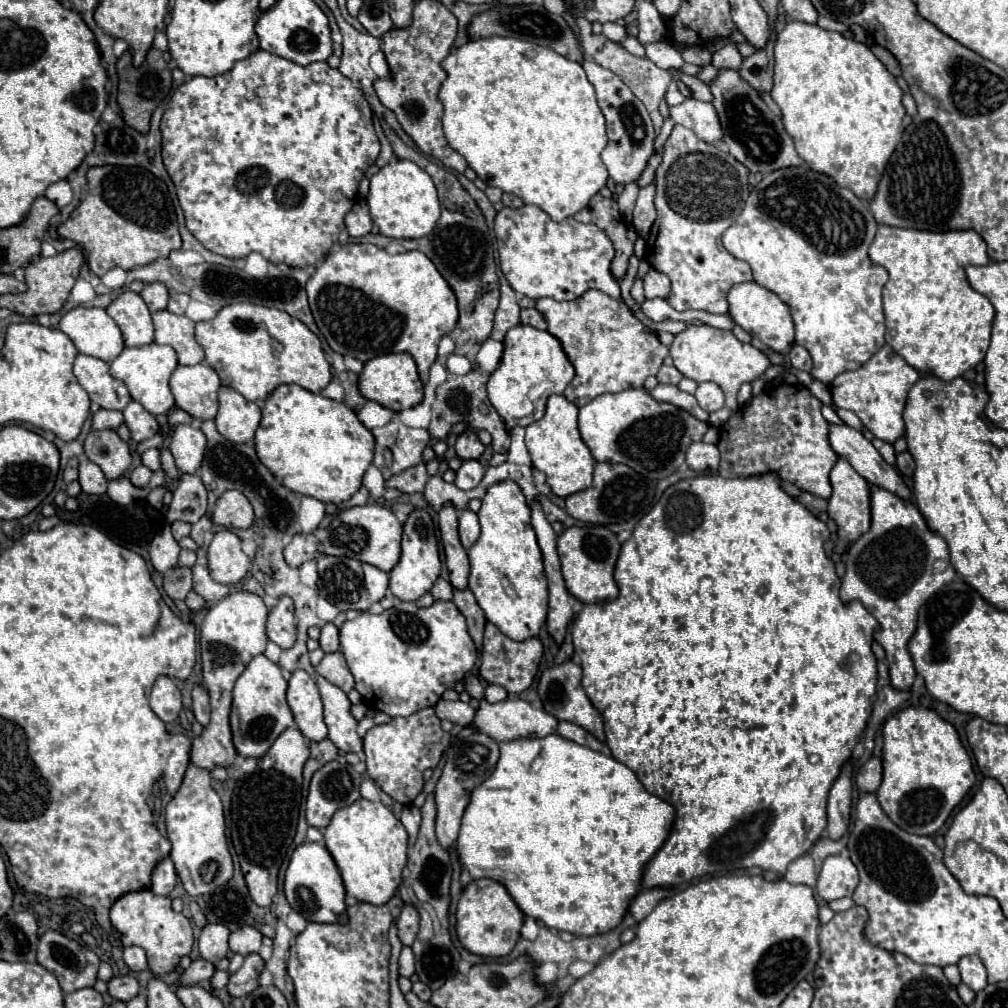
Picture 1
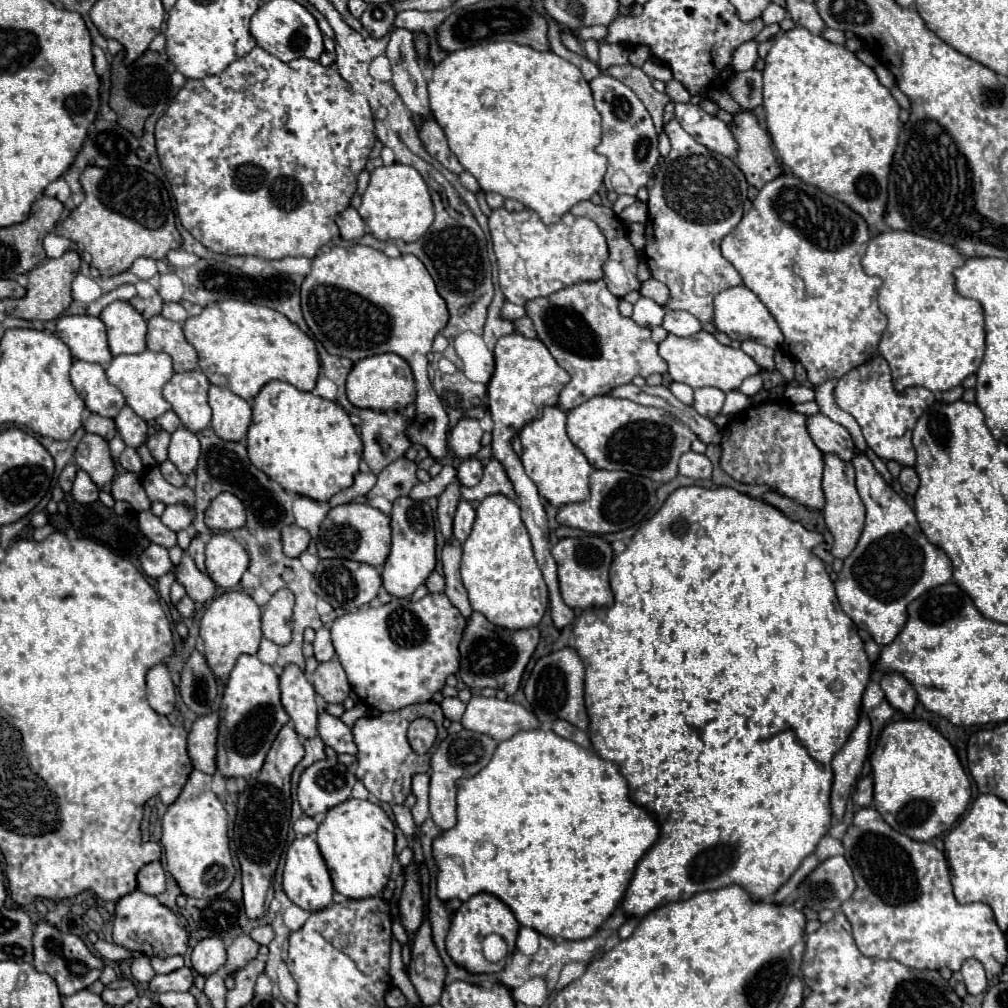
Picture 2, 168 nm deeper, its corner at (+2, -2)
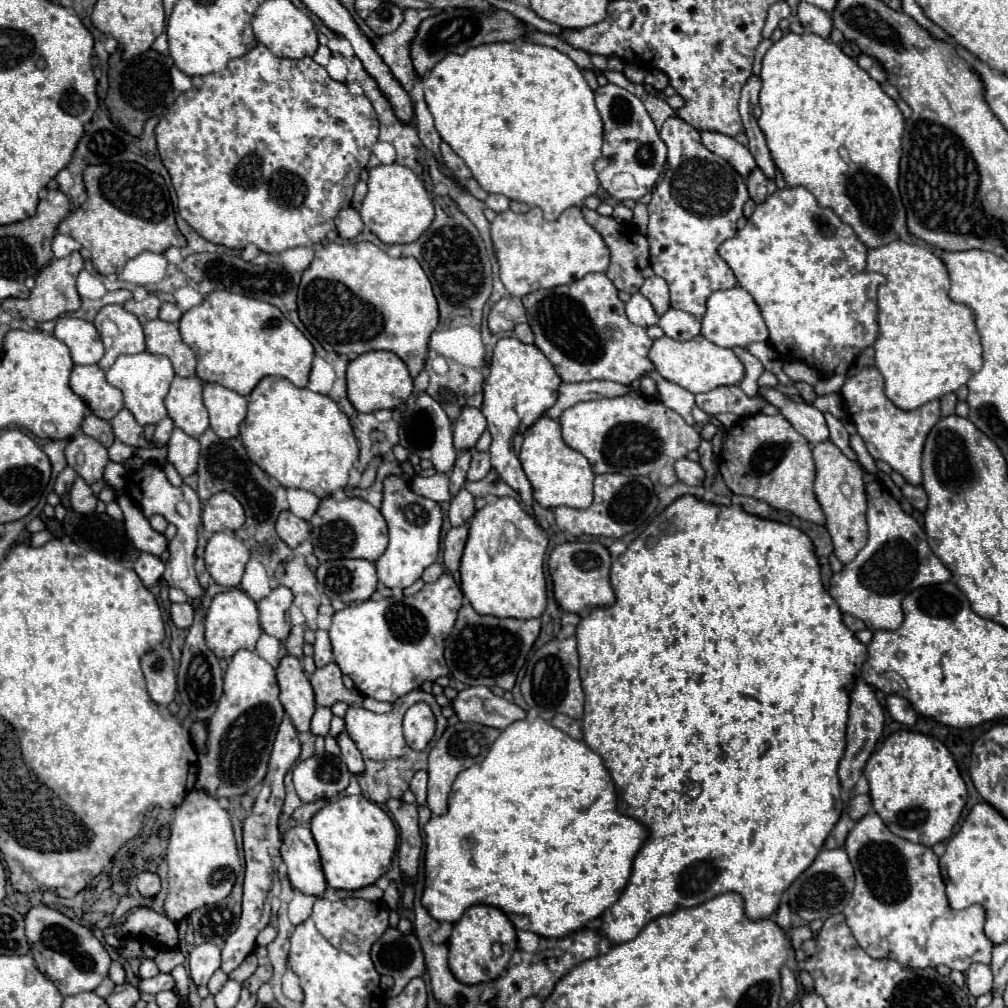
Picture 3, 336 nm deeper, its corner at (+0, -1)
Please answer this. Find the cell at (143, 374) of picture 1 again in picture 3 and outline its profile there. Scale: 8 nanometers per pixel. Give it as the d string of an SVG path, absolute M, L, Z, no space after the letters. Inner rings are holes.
M149 352L133 354L133 356L119 356L115 364L107 370L107 382L123 392L125 408L131 410L135 420L145 426L145 424L157 424L161 418L167 416L167 408L163 404L165 394L169 392L169 384L173 380L175 372L171 366L171 360L167 356L157 356Z

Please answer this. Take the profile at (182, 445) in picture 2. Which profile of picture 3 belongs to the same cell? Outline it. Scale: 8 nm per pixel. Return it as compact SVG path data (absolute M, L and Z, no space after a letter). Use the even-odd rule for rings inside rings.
M175 428L171 440L167 442L167 460L181 476L193 474L199 460L199 442L187 436L181 428Z

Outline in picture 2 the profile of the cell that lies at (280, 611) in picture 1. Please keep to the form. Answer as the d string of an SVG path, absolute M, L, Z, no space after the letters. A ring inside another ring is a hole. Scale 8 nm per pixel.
M279 589L261 613L261 631L263 637L271 639L277 645L287 645L291 641L291 611L293 611L293 593L289 589Z

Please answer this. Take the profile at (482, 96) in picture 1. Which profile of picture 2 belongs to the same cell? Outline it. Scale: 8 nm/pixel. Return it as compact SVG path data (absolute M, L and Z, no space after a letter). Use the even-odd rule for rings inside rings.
M513 41L475 45L475 47L467 47L461 51L453 51L433 69L433 77L427 85L427 91L429 91L429 103L431 103L433 119L441 125L441 129L447 137L449 149L457 155L459 163L479 181L483 191L493 191L493 193L499 193L503 197L517 199L527 209L533 209L545 225L551 225L551 223L557 223L573 205L589 199L601 187L603 175L607 169L607 159L603 155L595 153L595 147L601 143L601 115L597 113L597 109L593 105L593 93L589 89L589 83L583 79L581 71L575 65L571 65L569 61L555 55L553 51L535 51L527 45L517 45Z

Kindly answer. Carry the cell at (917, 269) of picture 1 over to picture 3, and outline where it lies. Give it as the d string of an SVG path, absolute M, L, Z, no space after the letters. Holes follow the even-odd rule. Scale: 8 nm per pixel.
M895 240L879 248L871 248L867 254L867 270L879 272L887 278L883 286L879 286L879 336L875 340L875 366L885 378L885 394L887 398L899 406L901 410L915 410L929 400L941 398L949 392L955 392L959 386L967 384L967 380L981 370L983 366L983 348L981 338L975 326L973 310L965 304L957 304L949 298L949 274L939 250L921 242L903 242Z

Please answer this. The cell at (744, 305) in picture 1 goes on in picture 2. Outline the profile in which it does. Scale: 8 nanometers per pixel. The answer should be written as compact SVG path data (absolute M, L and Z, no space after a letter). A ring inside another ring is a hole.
M745 285L731 287L731 289L717 293L713 297L713 307L715 307L715 313L713 313L715 329L725 333L729 339L737 339L737 341L753 339L753 341L759 341L761 345L767 345L771 349L777 349L783 343L783 333L781 333L779 325L775 323L773 315L759 301L759 297L753 291L749 291Z

